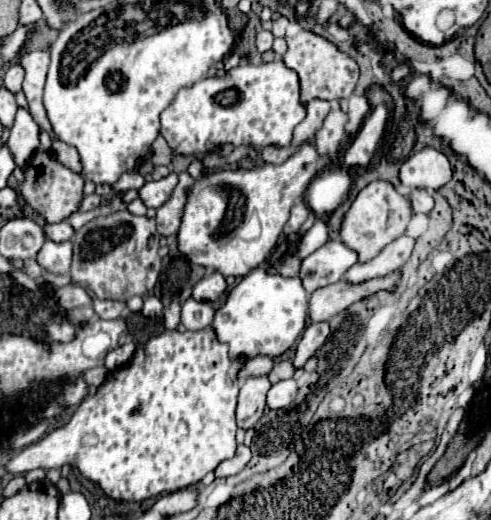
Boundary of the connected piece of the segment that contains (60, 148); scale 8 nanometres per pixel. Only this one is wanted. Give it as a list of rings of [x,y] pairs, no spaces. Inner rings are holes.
[[[52,135],[52,153],[54,153],[54,157],[60,161],[60,163],[64,163],[68,169],[72,169],[72,171],[78,171],[80,173],[80,157],[78,157],[78,151],[74,149],[74,147],[70,147],[70,145],[66,145],[66,143],[62,143],[56,135]]]

